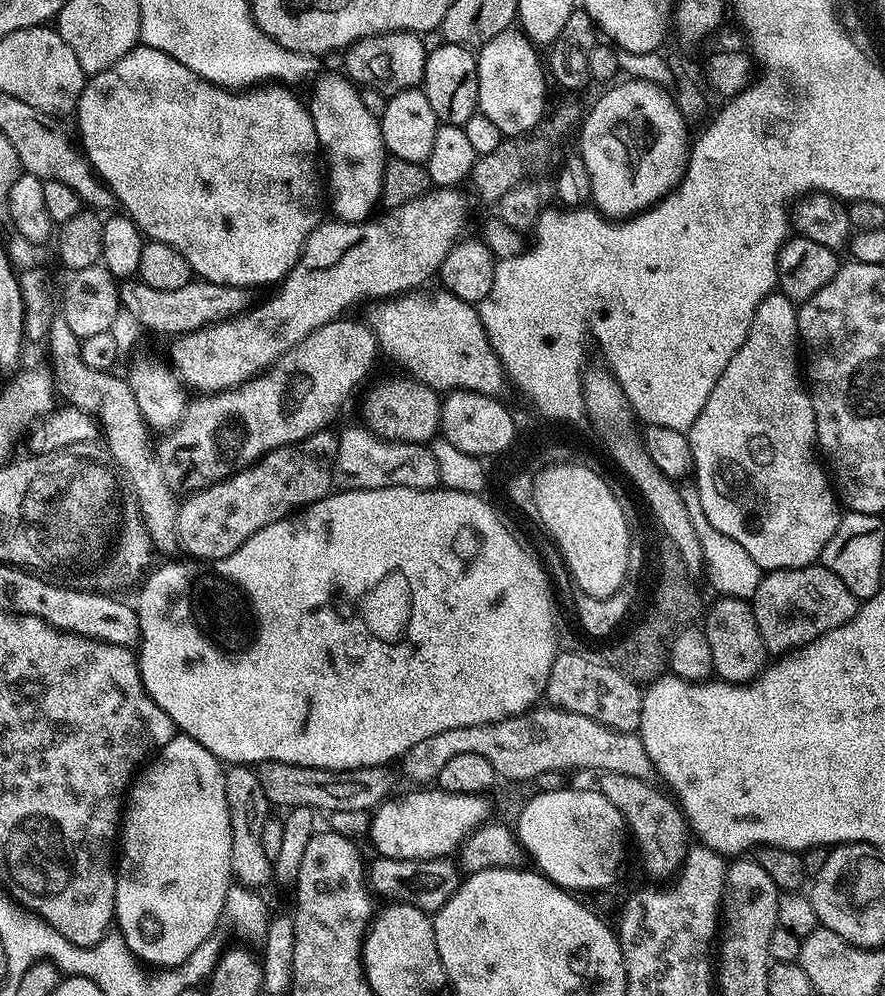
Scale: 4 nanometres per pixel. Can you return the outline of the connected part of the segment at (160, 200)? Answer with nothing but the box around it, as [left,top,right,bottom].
[74,46,322,290]

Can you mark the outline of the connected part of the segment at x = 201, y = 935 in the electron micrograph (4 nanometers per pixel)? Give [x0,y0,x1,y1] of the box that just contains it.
[114,734,234,970]

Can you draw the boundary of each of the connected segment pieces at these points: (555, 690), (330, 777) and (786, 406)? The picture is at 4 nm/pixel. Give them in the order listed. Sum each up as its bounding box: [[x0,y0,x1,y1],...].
[[546,650,644,732],[256,760,396,814],[686,290,842,570]]

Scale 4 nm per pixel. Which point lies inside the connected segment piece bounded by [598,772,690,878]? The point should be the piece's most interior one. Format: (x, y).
(660, 829)

